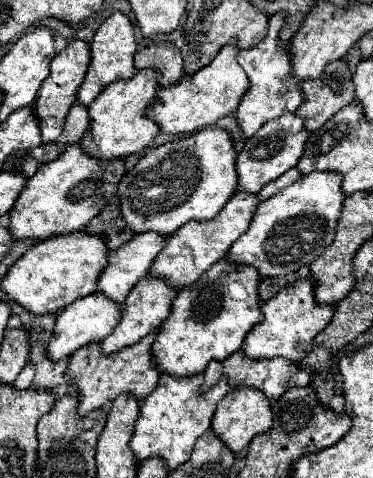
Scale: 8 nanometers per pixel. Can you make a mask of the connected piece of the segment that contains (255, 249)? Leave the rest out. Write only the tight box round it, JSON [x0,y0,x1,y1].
[225,172,343,278]

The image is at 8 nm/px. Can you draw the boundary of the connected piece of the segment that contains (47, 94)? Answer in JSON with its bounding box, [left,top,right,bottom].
[35,40,91,144]

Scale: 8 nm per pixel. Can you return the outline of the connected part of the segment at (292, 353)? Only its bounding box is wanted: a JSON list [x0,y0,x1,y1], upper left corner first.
[243,278,333,362]

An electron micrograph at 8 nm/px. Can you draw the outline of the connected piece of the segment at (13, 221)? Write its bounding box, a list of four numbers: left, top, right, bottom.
[9,144,123,242]

